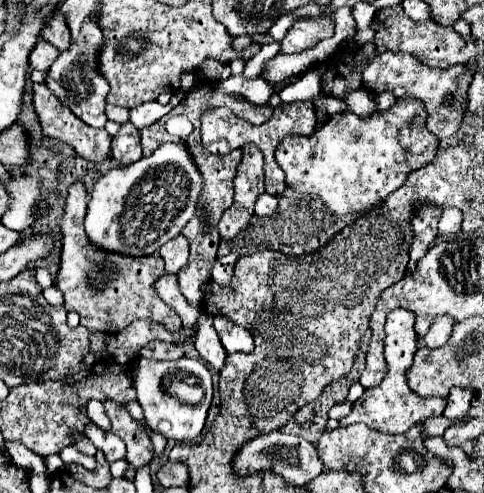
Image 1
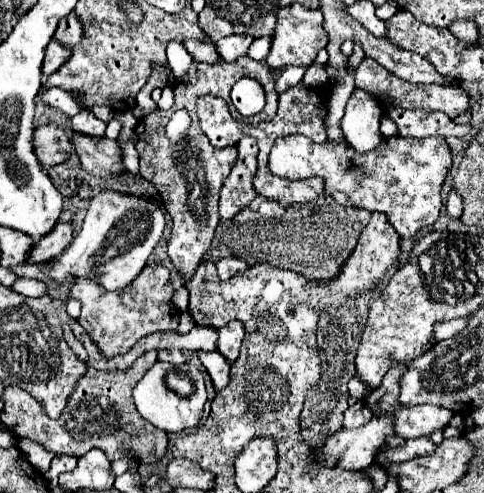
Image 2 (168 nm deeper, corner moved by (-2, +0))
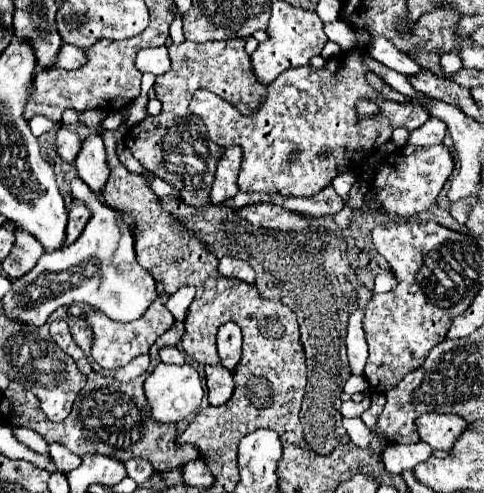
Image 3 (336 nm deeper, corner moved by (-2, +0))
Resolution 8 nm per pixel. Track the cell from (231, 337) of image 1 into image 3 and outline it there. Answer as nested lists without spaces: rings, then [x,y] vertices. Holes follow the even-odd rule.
[[[226,322],[218,330],[218,356],[220,364],[228,370],[234,370],[242,354],[242,334],[234,322]]]

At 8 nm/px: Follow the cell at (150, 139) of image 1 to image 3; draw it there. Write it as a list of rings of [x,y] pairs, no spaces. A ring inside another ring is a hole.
[[[244,38],[206,44],[182,42],[172,44],[168,50],[172,68],[170,72],[158,76],[154,84],[156,98],[162,102],[162,112],[134,124],[124,136],[124,146],[154,176],[178,188],[180,200],[186,206],[202,208],[210,200],[208,192],[214,180],[218,158],[224,148],[208,138],[204,122],[194,118],[194,114],[190,112],[188,104],[194,92],[200,88],[210,88],[210,92],[230,102],[240,113],[252,114],[254,110],[258,110],[264,98],[266,86],[262,86],[250,70],[250,56],[244,50]]]

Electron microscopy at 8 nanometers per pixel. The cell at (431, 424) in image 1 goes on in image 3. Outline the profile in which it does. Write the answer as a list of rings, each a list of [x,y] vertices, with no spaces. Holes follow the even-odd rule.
[[[366,396],[362,402],[348,400],[342,404],[342,416],[360,416],[370,408],[370,397]]]

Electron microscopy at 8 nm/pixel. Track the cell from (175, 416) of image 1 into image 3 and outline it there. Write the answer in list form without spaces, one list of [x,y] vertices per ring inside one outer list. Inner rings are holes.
[[[158,364],[154,368],[154,372],[146,378],[144,382],[144,392],[146,398],[152,406],[152,414],[154,420],[170,424],[170,422],[182,422],[186,416],[190,416],[192,412],[198,410],[202,398],[204,398],[204,390],[202,390],[202,382],[200,376],[196,372],[196,368],[182,364],[182,366],[170,366],[170,364]]]

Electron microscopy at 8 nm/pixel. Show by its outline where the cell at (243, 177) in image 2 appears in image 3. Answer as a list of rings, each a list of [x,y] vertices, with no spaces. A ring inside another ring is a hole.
[[[238,146],[226,148],[222,158],[218,160],[218,168],[216,168],[212,190],[210,190],[210,200],[214,204],[222,204],[226,198],[232,198],[238,192],[236,178],[238,178],[240,162],[242,162],[242,156]]]

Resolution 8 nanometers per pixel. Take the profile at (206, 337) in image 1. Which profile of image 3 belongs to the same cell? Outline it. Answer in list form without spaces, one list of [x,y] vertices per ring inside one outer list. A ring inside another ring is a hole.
[[[206,366],[206,386],[208,386],[208,402],[210,406],[222,406],[230,400],[234,392],[232,372],[224,366]]]

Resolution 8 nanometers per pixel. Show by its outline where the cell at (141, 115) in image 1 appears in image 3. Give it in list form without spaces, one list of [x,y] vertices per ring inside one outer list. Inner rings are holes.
[[[158,46],[158,48],[142,48],[136,56],[136,68],[140,72],[152,72],[156,76],[164,74],[170,70],[170,58],[168,58],[168,48]]]

